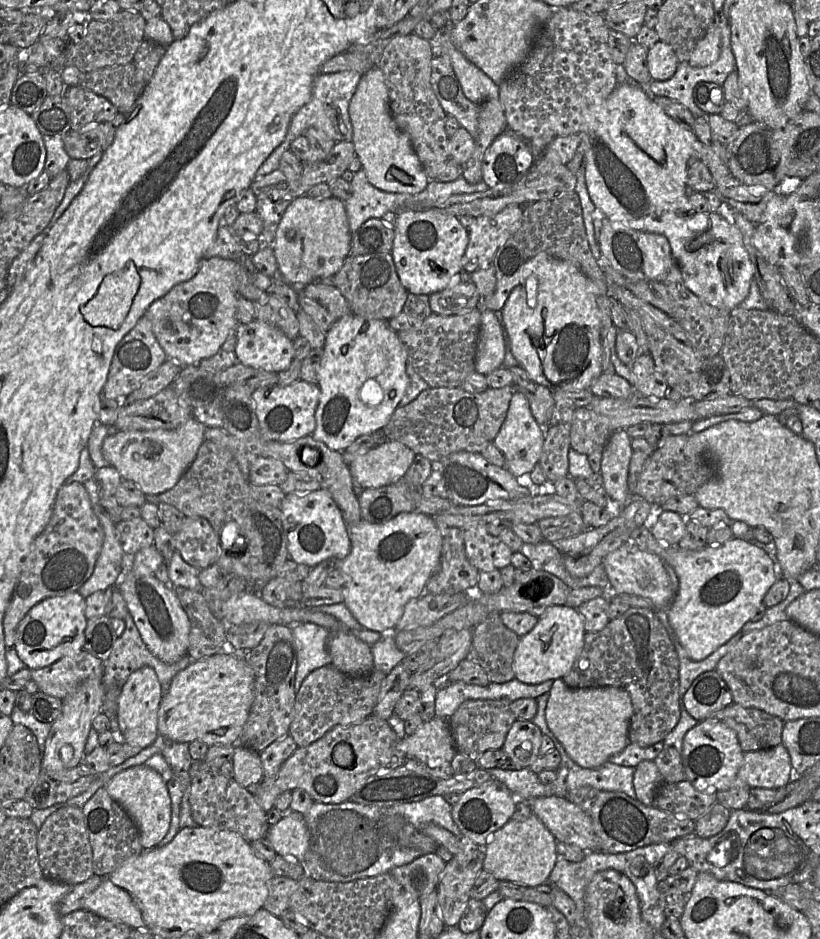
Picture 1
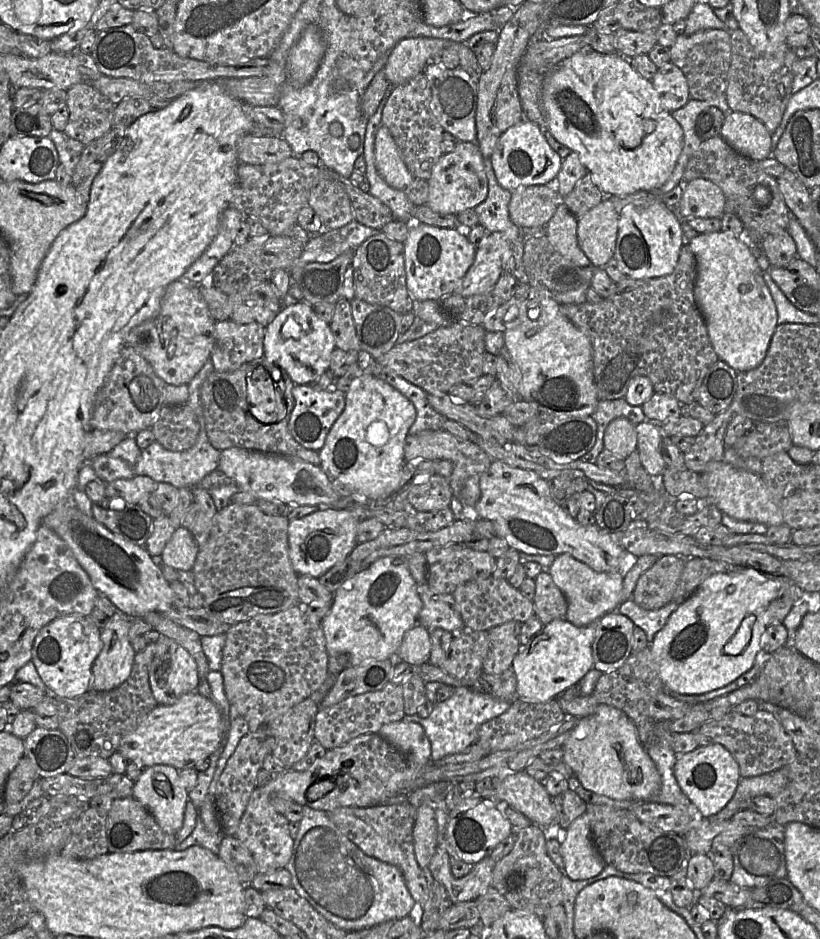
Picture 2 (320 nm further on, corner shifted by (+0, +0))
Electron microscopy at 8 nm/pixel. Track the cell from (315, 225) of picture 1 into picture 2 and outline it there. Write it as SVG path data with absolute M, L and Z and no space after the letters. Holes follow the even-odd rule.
M305 301L283 305L273 321L265 327L264 359L286 371L295 384L314 384L329 370L331 353L335 348L329 323L318 317L312 305Z

